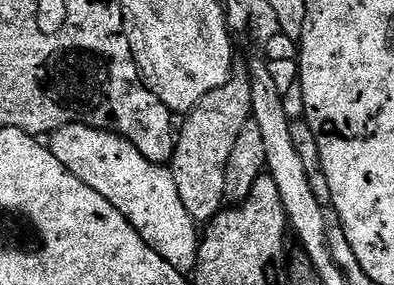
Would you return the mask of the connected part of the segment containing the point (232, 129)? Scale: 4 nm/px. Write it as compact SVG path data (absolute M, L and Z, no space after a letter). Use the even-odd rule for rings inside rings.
M231 76L224 87L208 91L191 113L185 114L183 123L176 133L172 168L176 179L176 191L184 203L184 211L192 215L195 223L211 221L222 212L226 201L224 191L224 171L228 167L228 158L232 156L232 147L240 131L252 120L252 87L249 76Z

